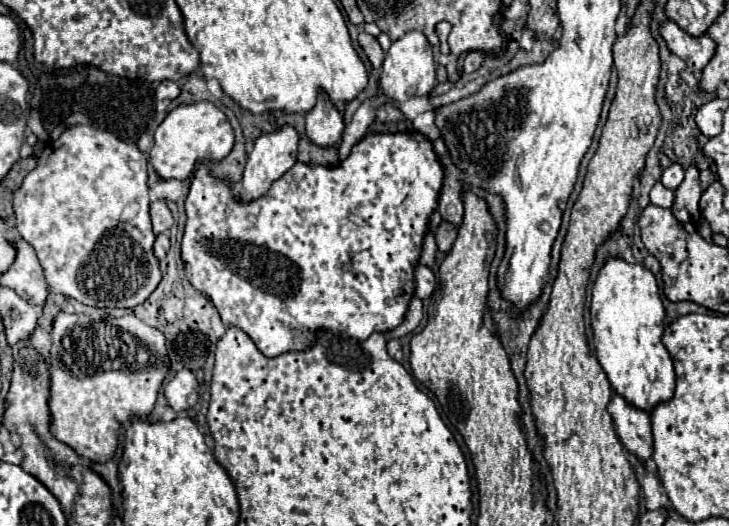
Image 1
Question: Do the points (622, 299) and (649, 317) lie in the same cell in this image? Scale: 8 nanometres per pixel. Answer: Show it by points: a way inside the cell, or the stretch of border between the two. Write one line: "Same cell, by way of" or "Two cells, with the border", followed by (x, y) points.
Same cell, by way of (640, 300)

